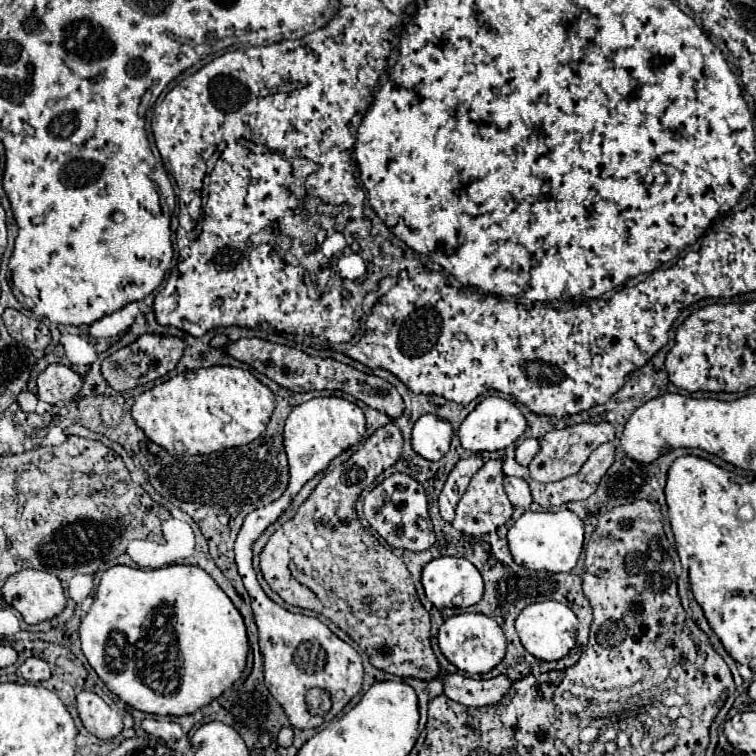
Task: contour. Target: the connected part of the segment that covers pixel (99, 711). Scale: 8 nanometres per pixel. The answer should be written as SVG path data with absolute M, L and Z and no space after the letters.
M80 692L76 698L76 708L84 728L100 740L110 740L122 732L122 718L114 712L98 694Z

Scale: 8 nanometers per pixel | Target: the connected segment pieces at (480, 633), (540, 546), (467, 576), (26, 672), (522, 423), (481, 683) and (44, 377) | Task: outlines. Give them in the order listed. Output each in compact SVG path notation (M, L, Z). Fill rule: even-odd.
M456 614L450 616L438 632L438 646L442 654L462 672L468 674L486 674L490 672L496 664L502 662L506 654L506 638L502 628L492 620L490 616L484 614Z
M568 508L556 512L532 512L526 510L508 530L508 544L512 558L530 570L548 572L570 572L584 544L584 522Z
M442 556L442 558L434 558L432 562L428 562L422 570L422 586L426 590L426 598L436 608L474 606L476 602L480 602L480 598L484 594L484 582L482 582L480 572L476 570L476 566L472 562L468 562L466 558L456 558L456 556Z
M28 658L20 666L20 674L28 682L46 682L50 678L50 668L42 658Z
M490 396L490 398L484 398L466 416L466 420L460 424L458 438L460 438L462 448L468 452L494 452L494 450L502 450L514 444L524 434L524 430L526 430L526 418L522 416L522 412L512 402Z
M446 674L442 678L442 684L444 694L450 700L465 706L482 707L500 702L512 682L506 676L476 680L464 674Z
M50 364L38 376L38 398L48 404L58 404L74 398L82 388L82 378L68 366Z

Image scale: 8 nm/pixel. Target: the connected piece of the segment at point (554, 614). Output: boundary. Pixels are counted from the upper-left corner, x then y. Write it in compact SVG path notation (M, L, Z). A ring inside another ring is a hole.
M544 600L544 602L530 604L516 618L516 630L518 630L522 646L538 660L564 658L576 644L576 626L578 626L576 614L566 604L560 604L556 600Z

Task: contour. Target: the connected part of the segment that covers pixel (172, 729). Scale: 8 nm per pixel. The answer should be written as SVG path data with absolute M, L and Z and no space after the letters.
M146 716L142 720L142 728L150 734L150 736L156 736L156 738L162 738L162 740L180 740L184 736L180 724L168 720L168 718L160 718L160 716Z

